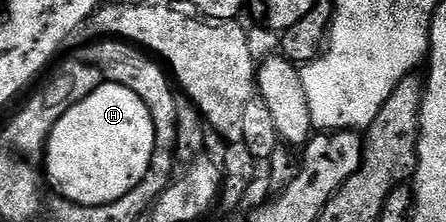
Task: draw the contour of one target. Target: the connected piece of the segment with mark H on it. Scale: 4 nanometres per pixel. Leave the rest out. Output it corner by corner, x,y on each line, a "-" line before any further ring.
103,83
91,91
83,101
76,103
52,127
46,140
46,181
55,189
63,201
78,205
112,203
128,194
145,177
152,163
155,135
152,117
148,107
134,91
113,83

